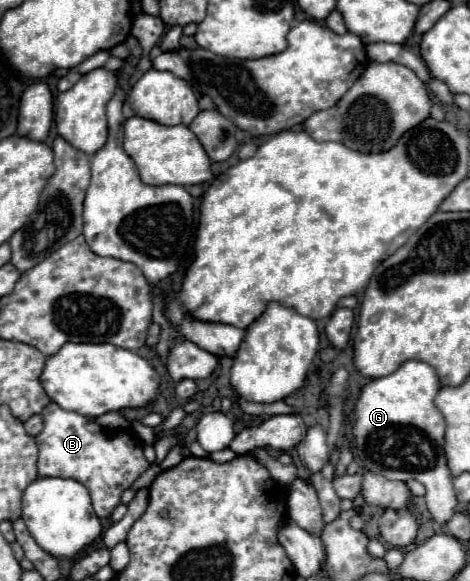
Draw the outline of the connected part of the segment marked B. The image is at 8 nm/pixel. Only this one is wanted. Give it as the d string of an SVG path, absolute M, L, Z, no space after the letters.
M49 402L41 410L41 418L45 426L35 438L39 448L39 476L59 476L81 482L91 494L95 514L99 518L109 518L115 506L121 502L121 494L131 488L131 484L149 468L149 462L143 456L141 442L135 438L135 434L127 430L107 434L105 428L95 422L95 418L81 416L77 412L67 412L55 402Z

